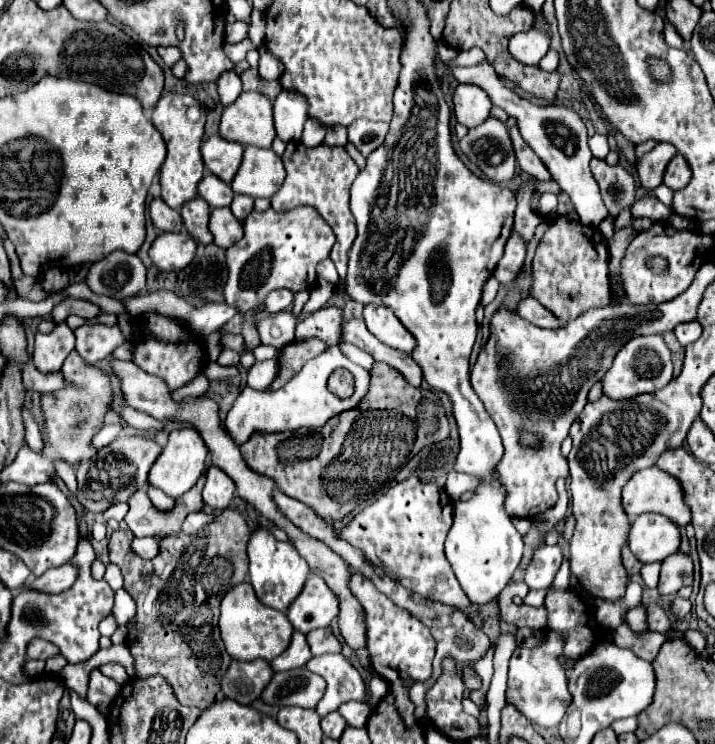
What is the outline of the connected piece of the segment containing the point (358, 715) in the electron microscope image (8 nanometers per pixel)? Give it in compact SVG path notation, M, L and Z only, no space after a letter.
M352 700L352 702L344 702L338 708L338 712L344 716L344 720L346 720L348 726L364 728L366 722L368 722L368 718L370 718L370 714L372 714L372 708L368 704L364 704L364 702L354 702Z

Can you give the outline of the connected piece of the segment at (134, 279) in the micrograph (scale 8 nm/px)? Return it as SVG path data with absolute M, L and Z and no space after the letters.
M118 250L92 264L84 282L98 296L124 300L136 296L146 286L146 266L136 254Z

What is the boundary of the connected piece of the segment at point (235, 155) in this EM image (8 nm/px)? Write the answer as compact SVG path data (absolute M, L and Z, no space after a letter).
M210 136L202 144L202 160L206 170L218 176L222 182L230 184L240 162L242 162L244 146L238 142L222 140L220 136Z

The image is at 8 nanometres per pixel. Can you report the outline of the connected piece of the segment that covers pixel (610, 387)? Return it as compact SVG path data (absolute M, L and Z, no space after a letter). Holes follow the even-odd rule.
M638 336L628 340L616 354L612 366L608 368L606 376L600 380L602 396L610 396L612 400L630 400L638 394L650 394L664 388L672 380L672 358L666 342L662 336ZM642 374L648 374L642 376Z

